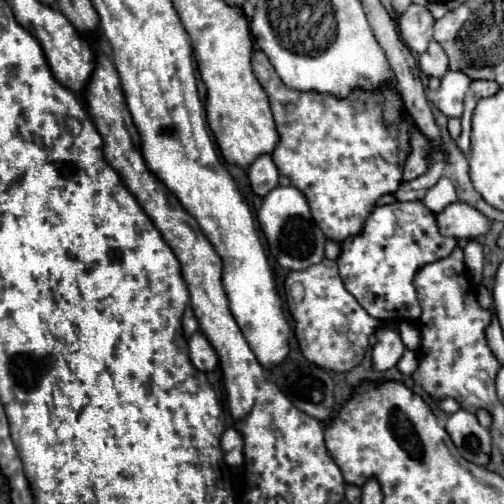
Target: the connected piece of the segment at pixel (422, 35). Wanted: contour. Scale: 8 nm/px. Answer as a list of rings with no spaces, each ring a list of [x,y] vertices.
[[[415,3],[399,17],[399,33],[411,51],[423,53],[427,49],[427,43],[433,37],[433,23],[435,19],[427,7]]]

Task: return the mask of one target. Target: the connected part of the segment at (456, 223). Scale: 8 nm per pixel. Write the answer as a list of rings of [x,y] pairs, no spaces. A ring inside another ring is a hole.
[[[463,201],[447,205],[435,215],[435,223],[439,223],[439,231],[443,231],[443,235],[455,239],[473,239],[485,235],[491,227],[491,221],[485,215]]]

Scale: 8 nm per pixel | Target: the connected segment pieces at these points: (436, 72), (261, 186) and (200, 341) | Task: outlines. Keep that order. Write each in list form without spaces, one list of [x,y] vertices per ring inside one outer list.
[[[431,41],[429,49],[423,55],[419,55],[419,67],[425,75],[439,77],[439,79],[449,71],[447,55],[445,55],[443,47],[437,41]]]
[[[261,155],[247,171],[249,175],[249,183],[255,195],[265,197],[271,189],[277,187],[277,179],[279,179],[279,171],[275,167],[275,163],[271,161],[271,155]]]
[[[199,331],[189,339],[189,357],[191,357],[191,363],[203,373],[213,371],[217,367],[217,363],[219,363],[215,349],[205,339],[205,335],[199,333]]]

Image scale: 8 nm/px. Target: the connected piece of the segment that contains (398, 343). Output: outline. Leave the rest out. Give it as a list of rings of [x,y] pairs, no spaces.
[[[379,329],[377,331],[377,345],[373,347],[373,367],[377,371],[385,371],[397,365],[405,351],[405,345],[397,331],[393,329]]]

